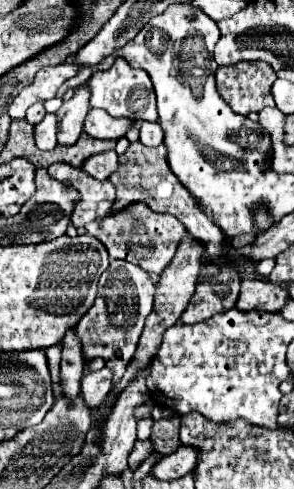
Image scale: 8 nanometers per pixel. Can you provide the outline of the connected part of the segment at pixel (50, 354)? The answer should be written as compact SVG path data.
M57 343L57 345L51 345L51 347L47 347L47 349L43 349L45 351L45 355L47 355L47 363L49 363L49 371L51 371L51 379L53 379L53 383L57 385L59 383L59 361L61 361L61 343Z

